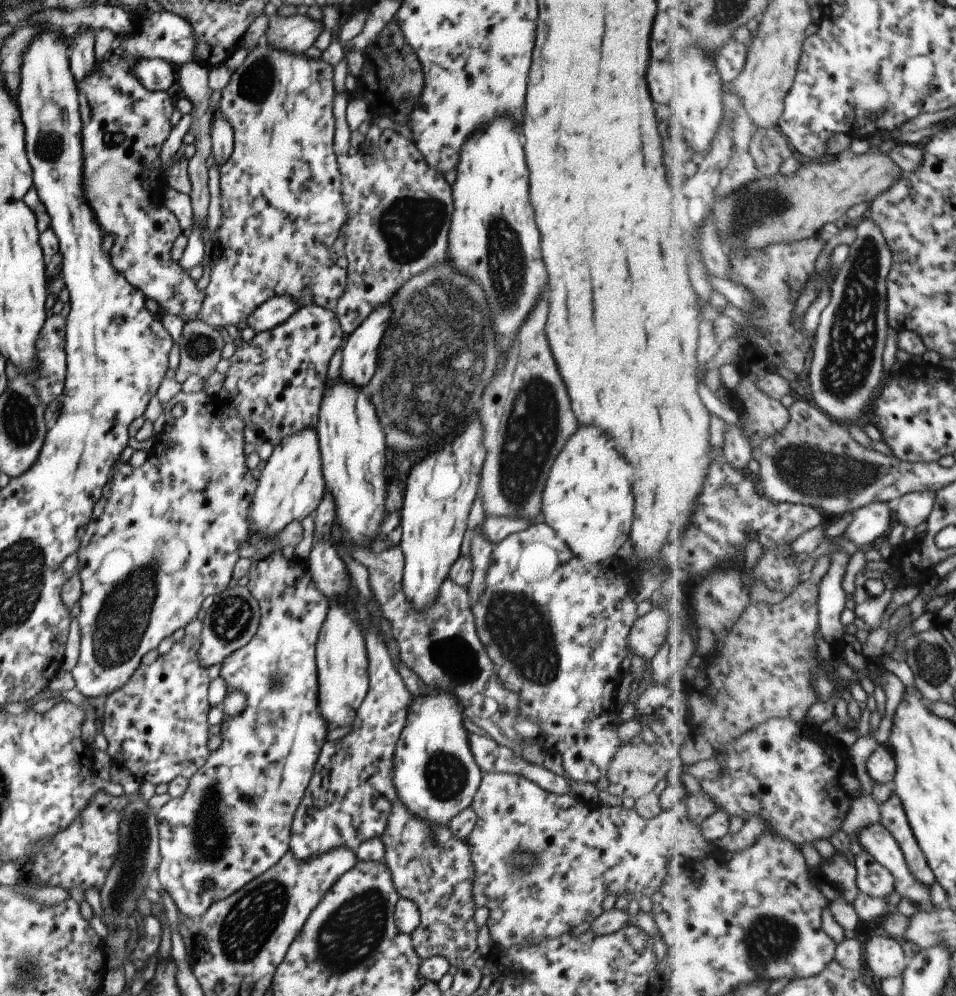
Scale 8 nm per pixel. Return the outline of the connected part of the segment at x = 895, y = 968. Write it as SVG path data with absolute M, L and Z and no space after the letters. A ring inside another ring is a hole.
M891 935L874 936L864 941L864 959L879 979L904 974L911 959L905 954L902 943L903 940Z

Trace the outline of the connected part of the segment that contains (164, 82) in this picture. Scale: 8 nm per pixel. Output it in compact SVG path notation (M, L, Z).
M140 59L132 66L131 74L136 76L141 88L156 93L163 93L174 80L171 65L163 59Z

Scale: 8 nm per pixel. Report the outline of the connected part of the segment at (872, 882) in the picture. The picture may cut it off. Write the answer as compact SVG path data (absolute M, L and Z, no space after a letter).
M869 851L856 856L857 884L869 897L885 899L898 893L895 875Z

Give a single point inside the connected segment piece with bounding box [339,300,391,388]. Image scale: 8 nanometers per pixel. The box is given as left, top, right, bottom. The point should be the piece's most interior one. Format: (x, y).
(359, 357)

